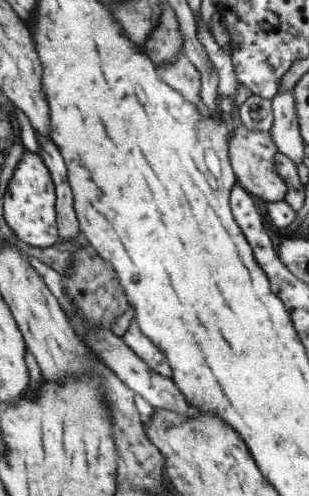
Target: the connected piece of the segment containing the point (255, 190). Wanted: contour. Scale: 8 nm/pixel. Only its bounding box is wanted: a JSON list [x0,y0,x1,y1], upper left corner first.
[228,124,287,202]

